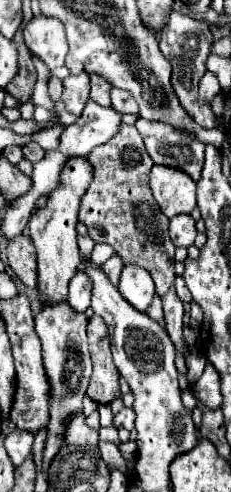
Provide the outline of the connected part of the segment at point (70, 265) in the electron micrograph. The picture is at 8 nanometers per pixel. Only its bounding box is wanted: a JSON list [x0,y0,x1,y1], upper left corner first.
[28,158,92,304]

